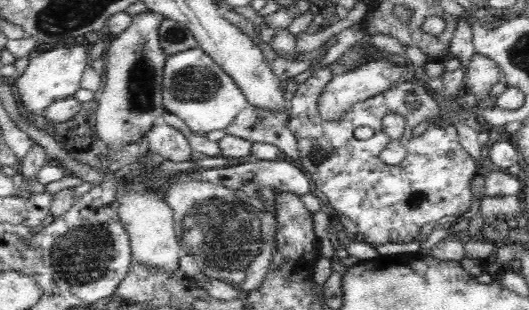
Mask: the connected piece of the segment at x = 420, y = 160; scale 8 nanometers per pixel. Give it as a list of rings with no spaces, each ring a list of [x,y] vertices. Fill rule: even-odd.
[[[324,67],[299,84],[290,100],[290,115],[288,117],[291,117],[291,121],[286,127],[293,132],[296,138],[299,164],[311,173],[313,183],[321,193],[325,193],[330,206],[355,222],[359,238],[374,247],[383,245],[383,243],[409,243],[419,235],[419,230],[425,223],[437,221],[445,215],[447,217],[463,216],[466,211],[469,211],[471,203],[473,203],[471,180],[476,175],[477,166],[474,158],[459,143],[458,130],[451,125],[446,128],[429,124],[426,132],[418,137],[411,132],[413,127],[417,127],[421,122],[435,122],[440,118],[439,106],[433,100],[432,92],[426,85],[399,81],[381,95],[377,94],[363,103],[357,103],[357,105],[345,109],[345,113],[342,113],[341,117],[331,120],[320,117],[320,107],[318,106],[319,97],[323,95],[324,87],[329,81],[331,81],[331,71]],[[409,93],[418,99],[419,107],[415,111],[408,109],[405,104],[405,97]],[[389,113],[399,113],[407,121],[405,133],[399,139],[401,145],[407,150],[407,155],[399,165],[387,165],[380,158],[380,153],[390,142],[390,137],[383,131],[382,124],[385,115]],[[357,127],[371,127],[373,136],[365,140],[358,139],[355,137]]]

